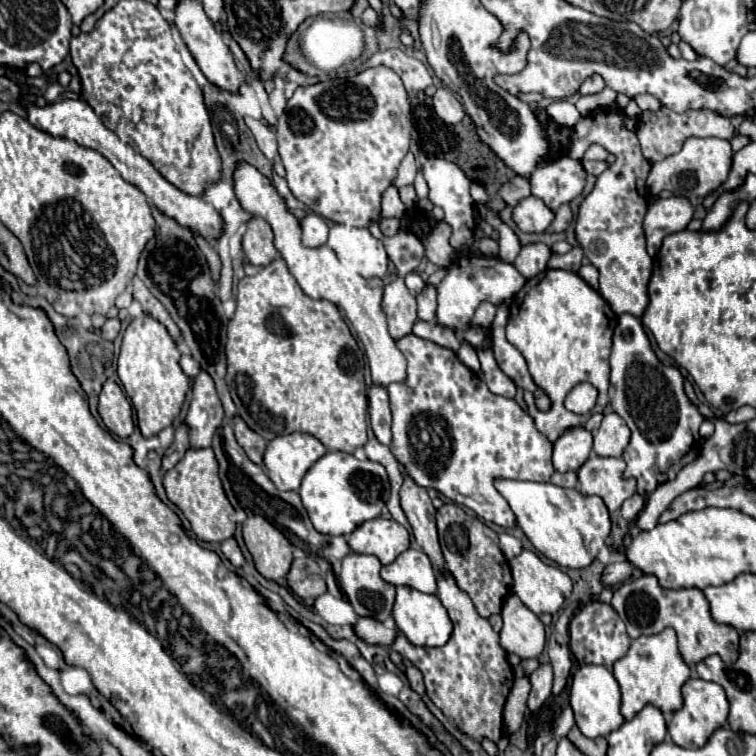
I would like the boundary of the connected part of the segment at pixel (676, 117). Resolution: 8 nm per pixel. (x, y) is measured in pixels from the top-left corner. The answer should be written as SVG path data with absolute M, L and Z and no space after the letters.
M661 108L659 112L643 112L637 126L637 138L641 142L641 150L649 162L659 162L671 154L677 154L687 138L691 136L715 136L715 138L733 138L733 124L729 118L723 118L711 110L687 110L683 114Z

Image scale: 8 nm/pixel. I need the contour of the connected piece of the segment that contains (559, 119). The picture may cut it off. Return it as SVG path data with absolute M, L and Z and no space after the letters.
M559 100L559 102L553 102L545 108L545 112L549 114L549 118L559 124L559 126L575 126L575 122L579 122L581 114L579 110L575 108L573 102L565 102L565 100Z

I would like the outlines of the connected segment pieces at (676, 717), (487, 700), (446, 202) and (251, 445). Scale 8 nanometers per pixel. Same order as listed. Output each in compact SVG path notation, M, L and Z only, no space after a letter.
M689 678L683 684L681 694L683 694L683 706L673 712L673 718L667 724L667 732L671 740L681 748L701 748L717 728L727 724L729 714L727 696L723 694L723 688L719 684L701 678Z
M449 570L437 574L437 596L453 620L453 632L447 644L439 648L413 646L403 634L399 634L391 648L423 672L427 696L461 732L477 742L483 738L497 742L503 728L503 706L515 680L513 668L507 662L507 652L499 646L499 636L495 640L489 620L477 614L471 598L457 586Z
M427 158L423 164L423 176L429 184L429 200L435 206L441 206L445 210L445 222L451 224L453 228L451 246L459 248L461 244L471 244L475 240L475 224L477 224L475 204L469 196L471 180L465 176L465 172L457 164L443 158Z
M233 416L233 432L235 432L235 438L239 442L239 446L245 450L245 454L255 462L255 464L263 464L263 450L267 448L267 442L257 434L253 432L241 416Z

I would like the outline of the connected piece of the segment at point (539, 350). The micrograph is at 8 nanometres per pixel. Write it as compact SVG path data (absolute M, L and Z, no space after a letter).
M545 270L525 282L519 294L513 296L509 306L507 340L523 354L529 372L539 388L551 398L551 410L539 412L531 392L525 392L527 414L533 418L535 428L551 442L571 426L583 426L591 414L573 414L563 406L565 396L581 382L589 382L599 390L597 410L607 406L609 388L609 352L611 338L617 326L617 316L597 290L587 286L583 278L567 270Z

